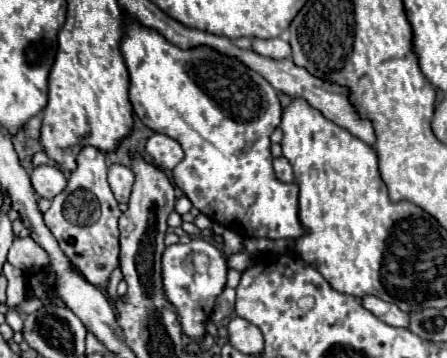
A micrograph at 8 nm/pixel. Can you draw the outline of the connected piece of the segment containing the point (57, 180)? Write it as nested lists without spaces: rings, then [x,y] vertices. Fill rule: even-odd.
[[[38,165],[34,167],[32,175],[32,187],[40,197],[46,199],[54,199],[58,193],[64,191],[66,187],[66,175],[62,169],[58,169],[56,165]]]

